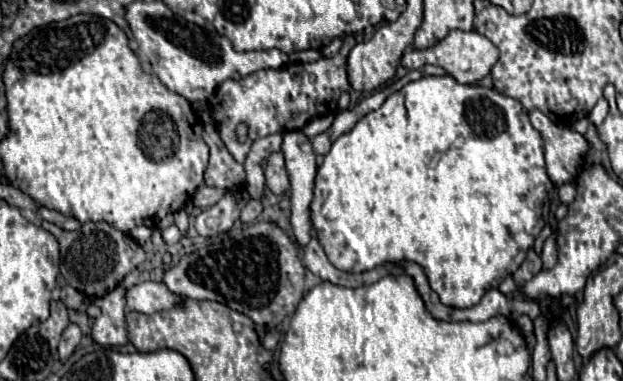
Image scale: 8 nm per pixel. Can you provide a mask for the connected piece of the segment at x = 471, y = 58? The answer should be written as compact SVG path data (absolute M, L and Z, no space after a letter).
M453 29L443 41L439 41L433 47L405 51L403 57L401 57L401 65L405 69L421 69L423 65L439 65L449 75L453 75L457 81L461 81L461 83L475 83L475 81L483 79L485 75L489 75L491 67L497 63L497 57L499 57L497 47L487 37L481 37L477 31L465 33L461 29Z

